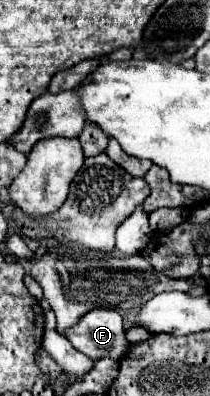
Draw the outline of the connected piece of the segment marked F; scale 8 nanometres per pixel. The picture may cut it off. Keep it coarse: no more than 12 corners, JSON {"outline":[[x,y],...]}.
{"outline":[[97,308],[67,330],[91,360],[131,348],[117,310]]}

